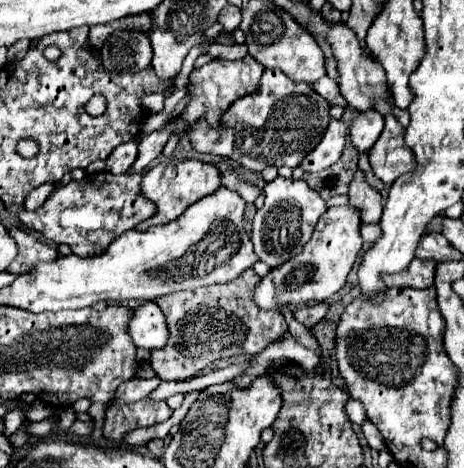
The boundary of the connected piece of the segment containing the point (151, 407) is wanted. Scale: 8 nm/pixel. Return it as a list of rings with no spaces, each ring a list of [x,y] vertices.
[[[113,399],[105,411],[103,437],[113,443],[119,443],[129,431],[163,423],[171,415],[173,411],[165,401],[141,399],[135,403],[123,403],[123,401]]]

